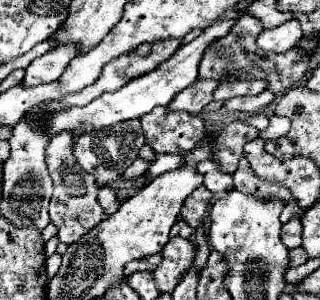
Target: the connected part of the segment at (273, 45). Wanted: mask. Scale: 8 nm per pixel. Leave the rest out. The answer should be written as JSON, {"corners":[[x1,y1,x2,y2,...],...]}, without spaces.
{"corners":[[291,18,277,28,263,30,257,36,257,46,267,52,287,52,299,44,301,36,303,36,303,32,301,32,299,20]]}

